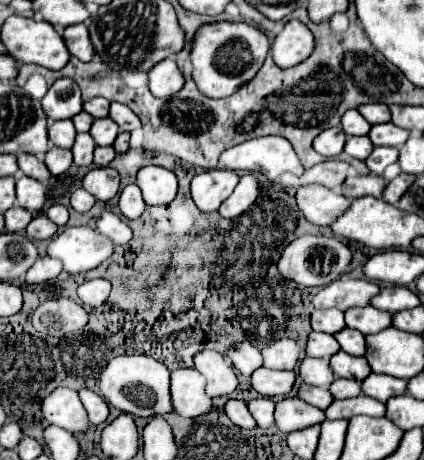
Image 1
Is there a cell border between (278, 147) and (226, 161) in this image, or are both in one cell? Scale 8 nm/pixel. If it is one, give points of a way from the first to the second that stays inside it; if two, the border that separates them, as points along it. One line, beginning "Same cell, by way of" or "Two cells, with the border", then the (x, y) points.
Same cell, by way of (252, 157)

